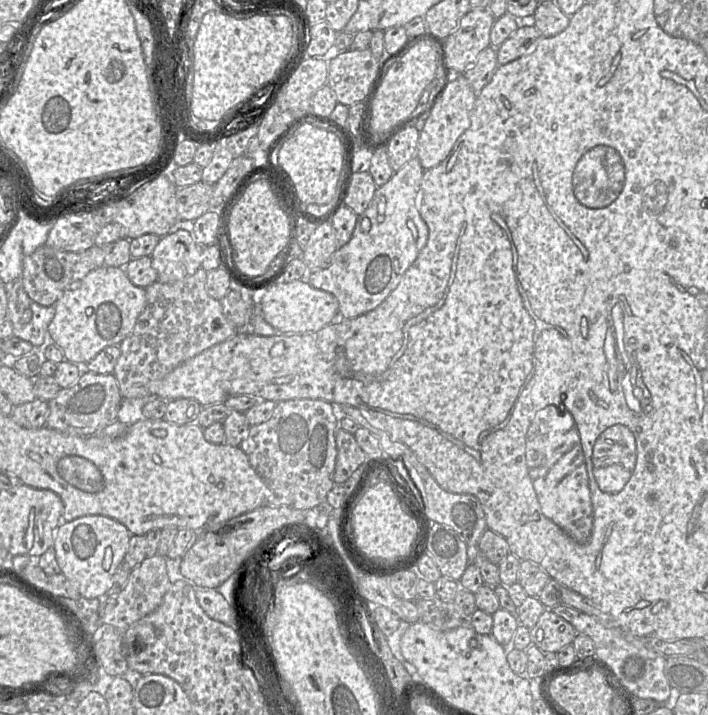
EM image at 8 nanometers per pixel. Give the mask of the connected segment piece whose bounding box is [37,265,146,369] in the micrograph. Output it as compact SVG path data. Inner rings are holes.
M103 265L66 288L54 304L55 316L48 326L44 343L37 351L43 356L43 350L55 343L62 349L64 361L84 369L100 351L111 345L119 345L132 333L145 306L145 288L134 285L123 267Z

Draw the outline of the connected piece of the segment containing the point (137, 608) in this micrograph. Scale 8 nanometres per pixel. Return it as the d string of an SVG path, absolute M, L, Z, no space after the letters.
M156 554L146 557L141 564L133 568L125 587L117 596L105 595L102 598L101 623L126 630L134 622L155 611L171 586L167 560L167 556Z

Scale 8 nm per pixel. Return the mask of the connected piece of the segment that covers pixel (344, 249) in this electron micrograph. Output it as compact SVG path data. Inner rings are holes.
M415 156L389 181L378 187L368 208L354 228L350 241L339 247L322 268L309 271L307 282L332 294L339 304L339 319L353 319L377 308L417 259L428 240L428 227L419 212L420 185L424 169ZM363 218L370 220L368 232L362 232Z

